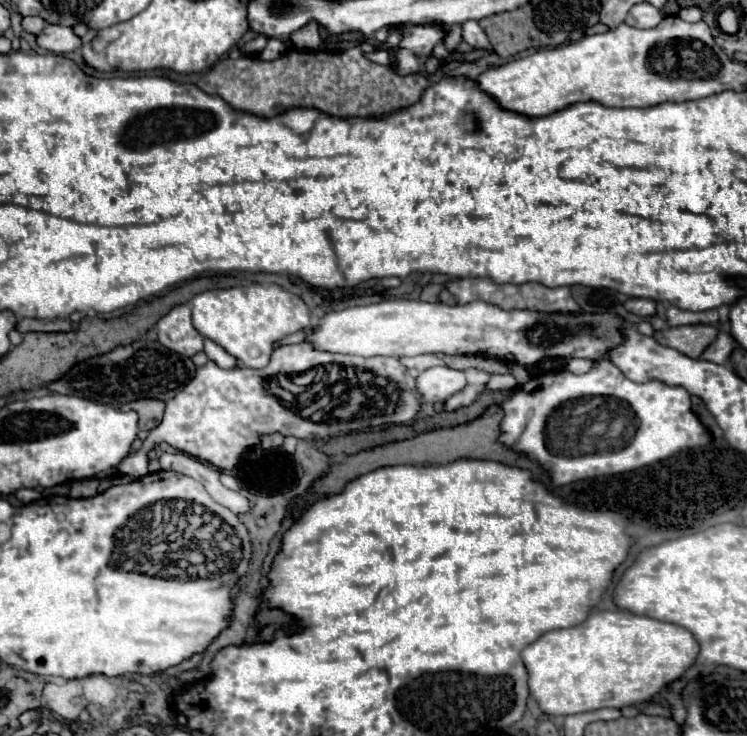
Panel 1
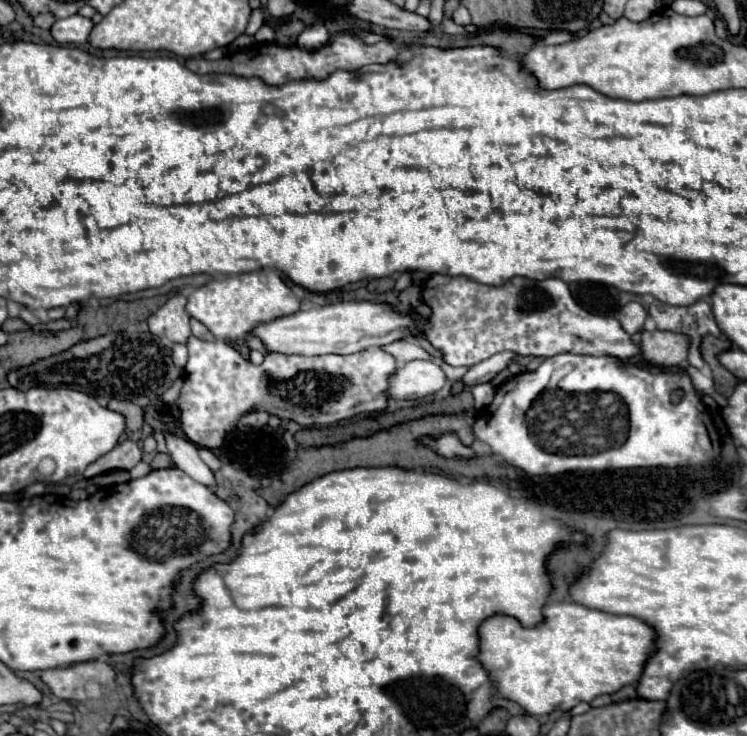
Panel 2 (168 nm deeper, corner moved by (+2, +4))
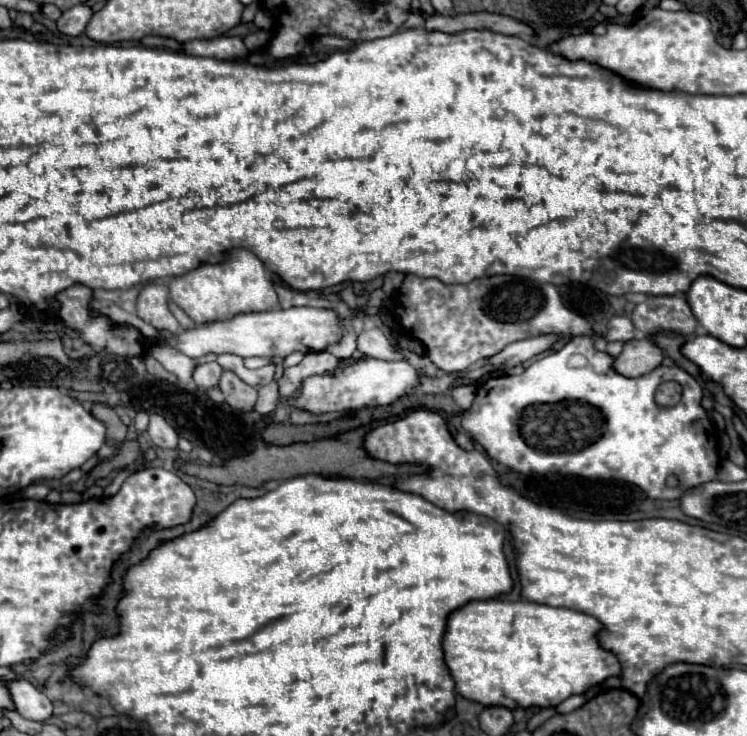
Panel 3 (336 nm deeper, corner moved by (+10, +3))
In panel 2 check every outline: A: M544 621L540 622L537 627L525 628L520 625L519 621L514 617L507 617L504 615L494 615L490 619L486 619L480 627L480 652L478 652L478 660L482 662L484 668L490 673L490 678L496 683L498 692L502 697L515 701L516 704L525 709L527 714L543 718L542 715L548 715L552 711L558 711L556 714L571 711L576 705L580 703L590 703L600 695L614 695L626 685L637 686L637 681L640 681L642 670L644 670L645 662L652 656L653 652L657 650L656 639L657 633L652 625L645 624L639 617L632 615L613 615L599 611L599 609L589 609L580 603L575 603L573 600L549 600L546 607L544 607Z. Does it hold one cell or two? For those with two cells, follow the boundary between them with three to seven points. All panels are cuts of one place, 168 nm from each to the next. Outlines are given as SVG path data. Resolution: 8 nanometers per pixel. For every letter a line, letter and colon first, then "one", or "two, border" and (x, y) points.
A: one

